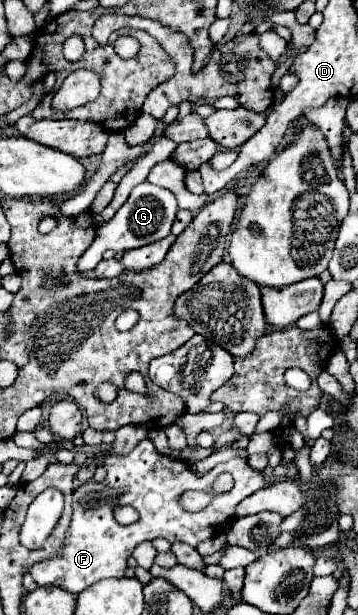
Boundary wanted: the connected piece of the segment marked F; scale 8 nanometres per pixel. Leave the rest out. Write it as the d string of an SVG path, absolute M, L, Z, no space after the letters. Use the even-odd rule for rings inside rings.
M151 438L141 440L131 454L111 456L105 462L117 462L113 466L135 464L135 468L107 468L107 478L103 482L91 480L73 492L73 520L63 552L55 558L41 560L31 568L31 576L39 586L55 584L79 594L103 578L121 578L127 568L127 556L133 552L133 548L145 540L155 540L159 536L169 542L185 542L189 546L197 546L209 536L213 538L215 534L225 532L229 528L229 520L233 520L235 516L235 506L267 484L263 472L251 468L243 458L217 464L211 472L199 476L189 468L187 462L159 454ZM223 472L229 472L233 476L233 488L223 494L213 494L213 500L207 508L199 512L185 512L177 504L179 494L185 490L213 492L213 484ZM125 504L131 504L139 512L139 520L135 524L121 526L113 518L113 508Z

